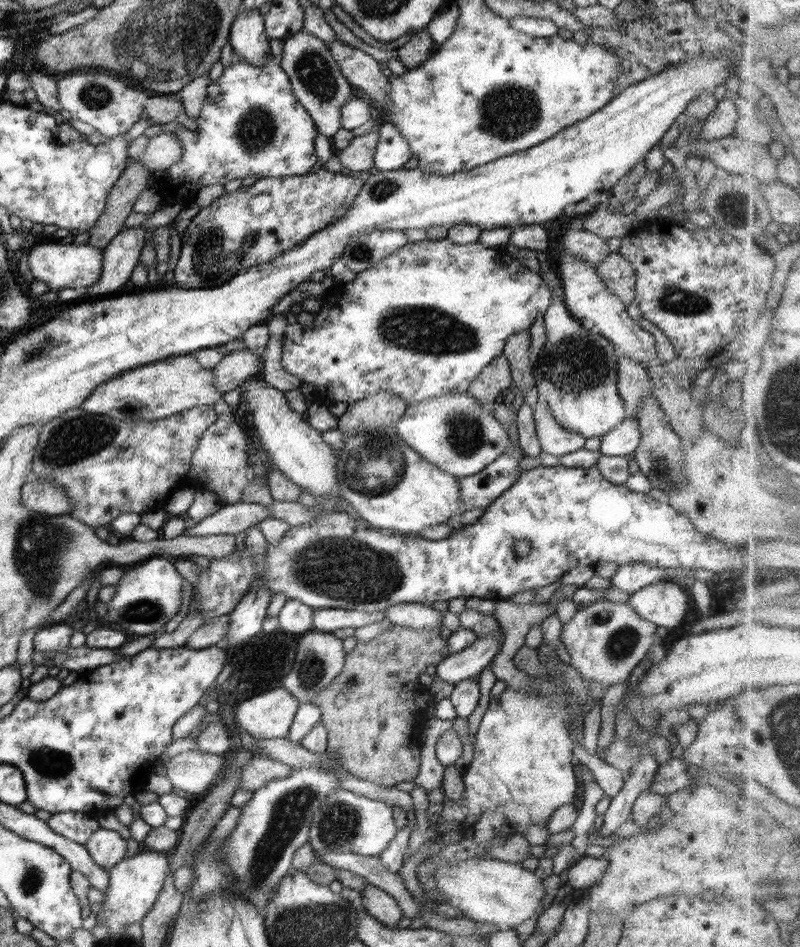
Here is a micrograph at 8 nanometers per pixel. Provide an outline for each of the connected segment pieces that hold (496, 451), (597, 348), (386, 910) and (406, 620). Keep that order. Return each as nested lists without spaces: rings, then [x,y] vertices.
[[[468,393],[430,397],[407,407],[394,426],[398,436],[421,458],[456,477],[483,471],[502,455],[510,439],[504,425]]]
[[[562,295],[558,297],[552,296],[552,304],[544,314],[544,323],[546,324],[547,341],[545,342],[545,346],[542,353],[540,353],[539,358],[533,362],[533,376],[535,378],[535,386],[538,388],[540,400],[548,404],[548,409],[552,412],[556,422],[558,422],[562,428],[565,428],[570,432],[581,434],[584,438],[602,437],[604,434],[612,432],[622,420],[628,417],[624,412],[624,400],[622,400],[622,397],[618,394],[618,369],[616,369],[618,368],[618,355],[616,354],[616,347],[598,332],[593,336],[590,336],[590,329],[587,330],[586,328],[583,328],[583,324],[577,321],[574,316],[570,315],[570,312],[563,302]]]
[[[370,883],[366,884],[366,888],[362,888],[360,893],[364,909],[372,917],[379,920],[387,928],[399,929],[397,924],[404,918],[404,911],[400,909],[398,901],[390,893],[384,892]]]
[[[398,603],[390,605],[383,610],[386,619],[394,625],[410,627],[414,629],[436,629],[441,627],[442,612],[431,605],[422,603]]]

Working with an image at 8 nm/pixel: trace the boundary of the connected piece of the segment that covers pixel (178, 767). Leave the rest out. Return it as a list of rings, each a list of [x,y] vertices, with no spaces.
[[[197,748],[172,756],[166,762],[166,776],[173,788],[201,794],[214,786],[226,766],[226,756],[200,752]]]

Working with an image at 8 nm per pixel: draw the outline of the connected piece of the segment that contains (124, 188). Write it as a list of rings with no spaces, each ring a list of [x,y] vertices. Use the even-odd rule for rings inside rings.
[[[131,159],[122,175],[109,193],[106,207],[97,219],[94,228],[87,233],[90,235],[87,244],[104,251],[106,246],[126,228],[124,221],[133,212],[134,204],[144,189],[148,188],[148,176],[152,172],[141,166],[140,160]]]

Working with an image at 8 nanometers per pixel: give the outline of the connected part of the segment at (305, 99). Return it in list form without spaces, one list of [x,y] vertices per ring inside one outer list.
[[[302,30],[283,40],[282,70],[286,72],[298,102],[308,110],[316,124],[317,131],[328,138],[332,138],[340,128],[342,106],[352,98],[355,88],[342,76],[338,62],[334,60],[327,44],[316,38],[308,30]]]

